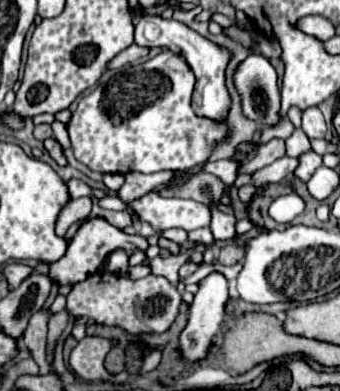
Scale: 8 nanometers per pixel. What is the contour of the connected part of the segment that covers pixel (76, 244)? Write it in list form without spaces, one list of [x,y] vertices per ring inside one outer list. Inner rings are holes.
[[[89,219],[81,225],[81,229],[75,233],[75,237],[71,239],[69,247],[67,247],[67,253],[55,261],[55,263],[49,263],[49,279],[57,285],[73,285],[73,283],[79,283],[79,281],[85,281],[89,275],[93,275],[93,271],[99,269],[99,265],[105,261],[105,257],[115,251],[115,249],[125,249],[125,251],[135,251],[135,249],[141,249],[141,251],[147,251],[149,243],[143,235],[129,235],[129,233],[123,233],[119,231],[117,227],[109,225],[105,219]]]

